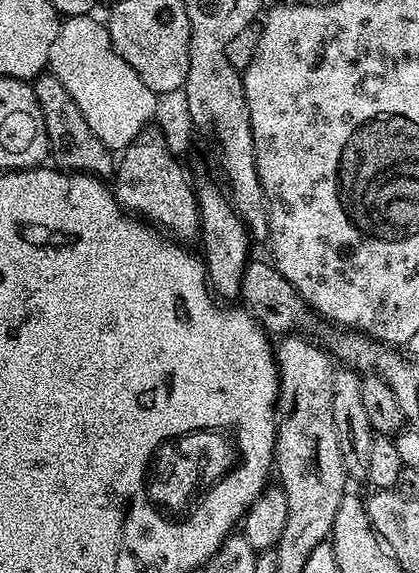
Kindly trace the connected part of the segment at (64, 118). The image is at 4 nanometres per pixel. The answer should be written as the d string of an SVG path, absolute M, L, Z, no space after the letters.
M43 72L33 81L34 93L44 115L46 137L49 138L50 153L53 163L63 171L78 171L99 178L111 177L116 170L116 158L111 149L105 148L91 126L84 119L84 114L64 84L51 72Z

